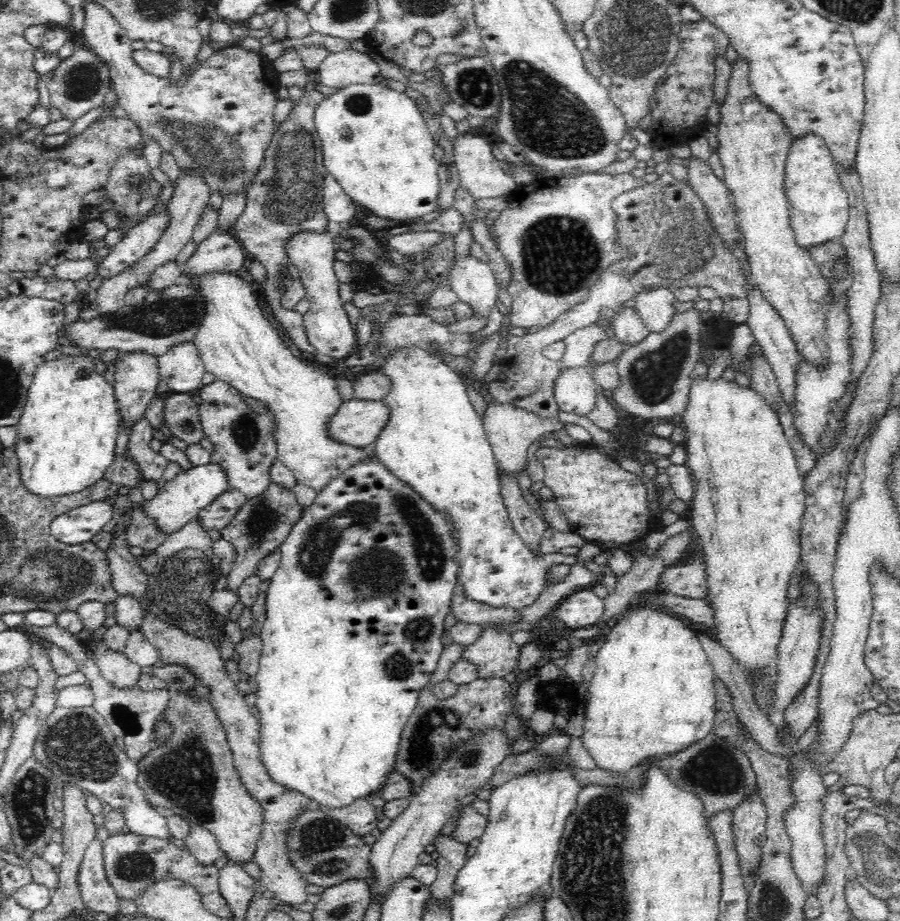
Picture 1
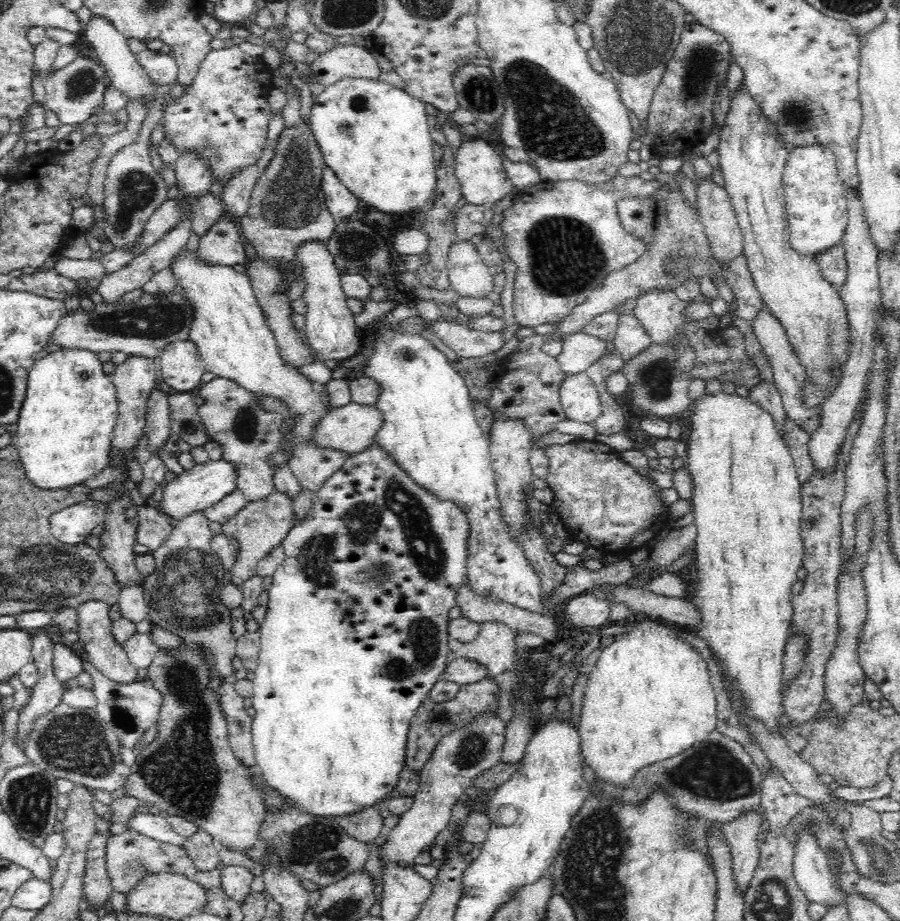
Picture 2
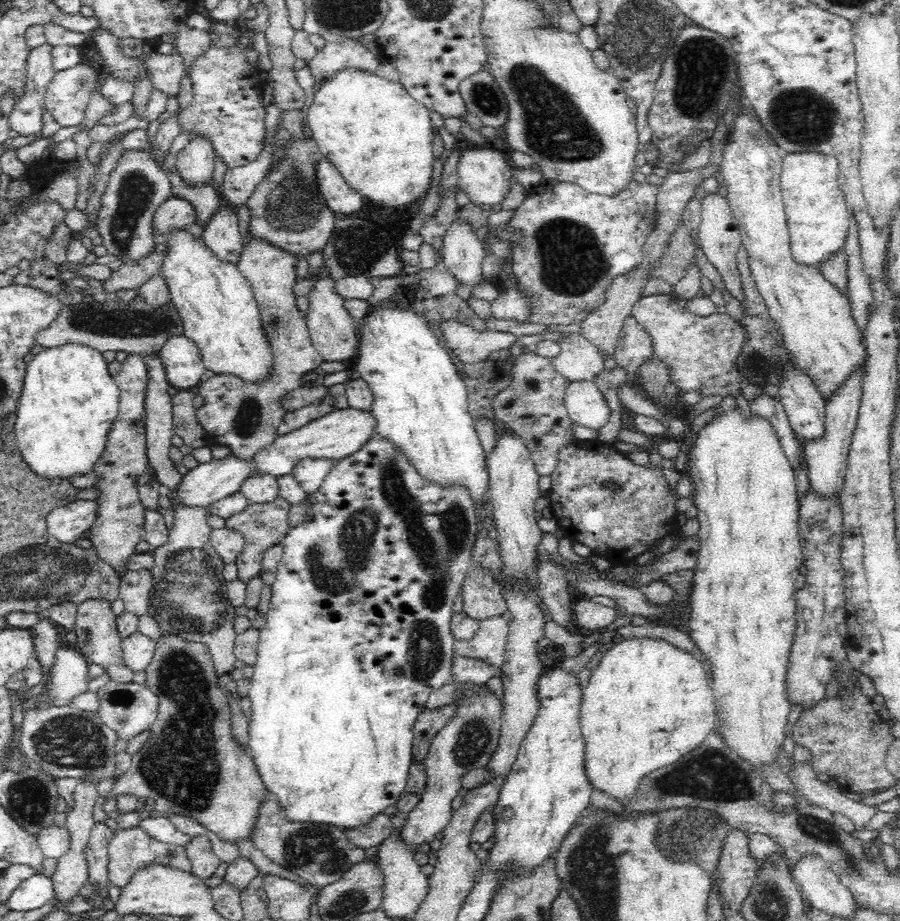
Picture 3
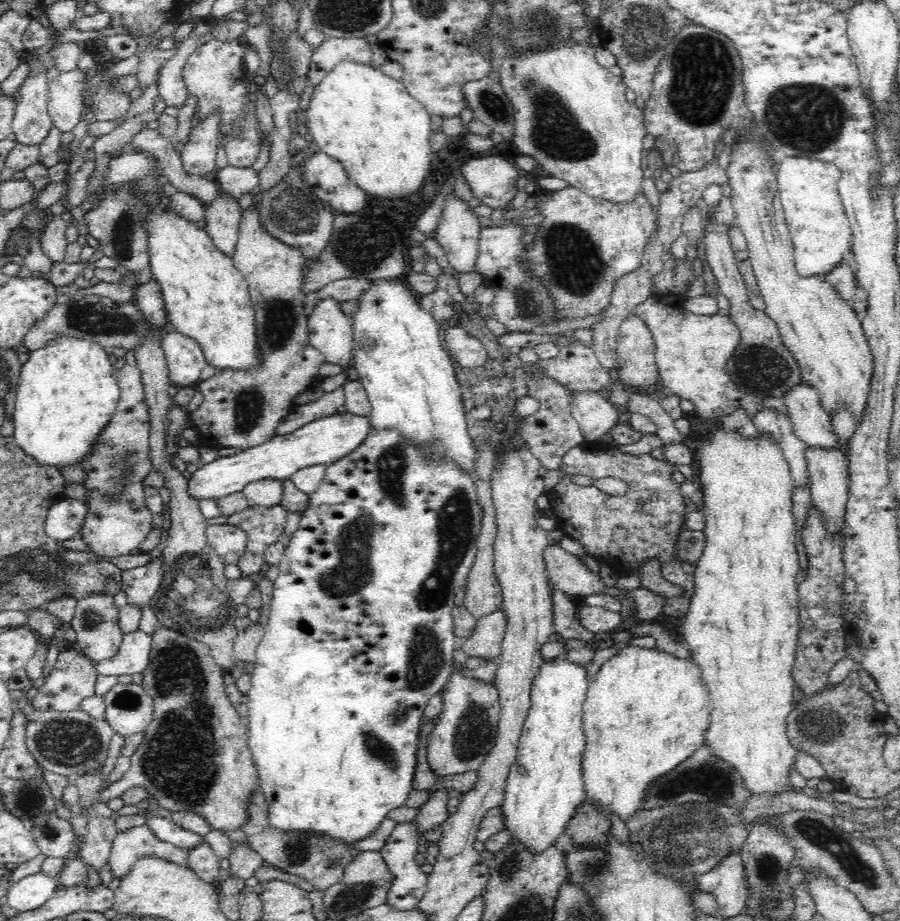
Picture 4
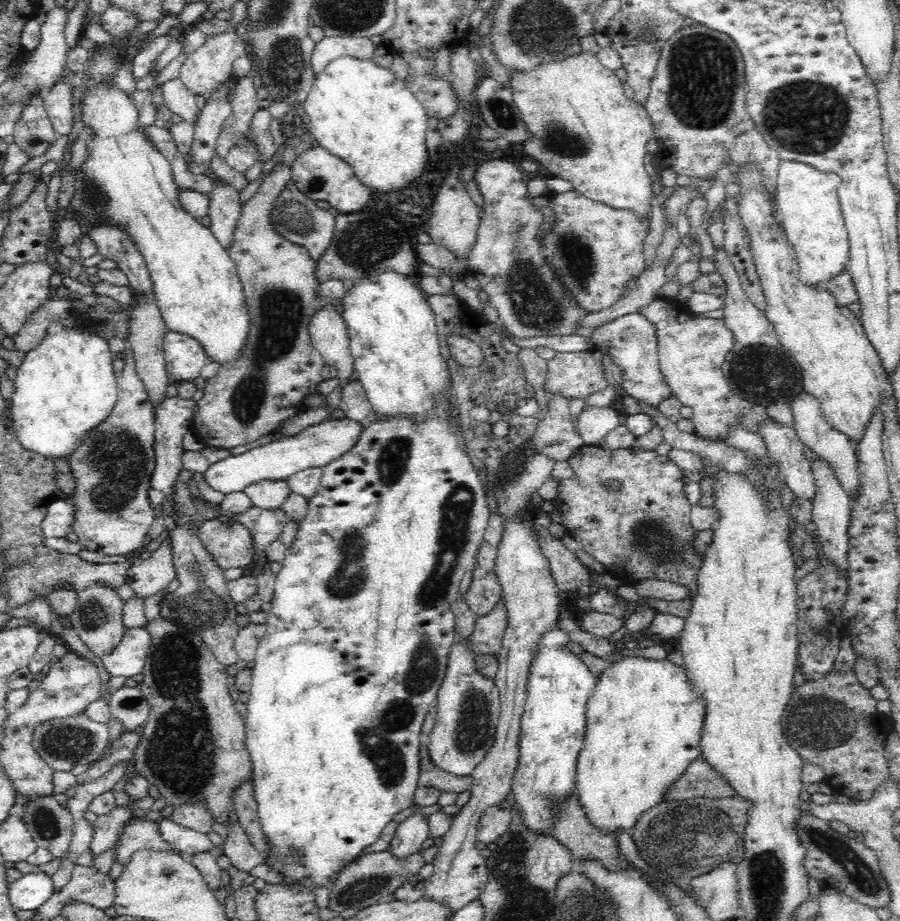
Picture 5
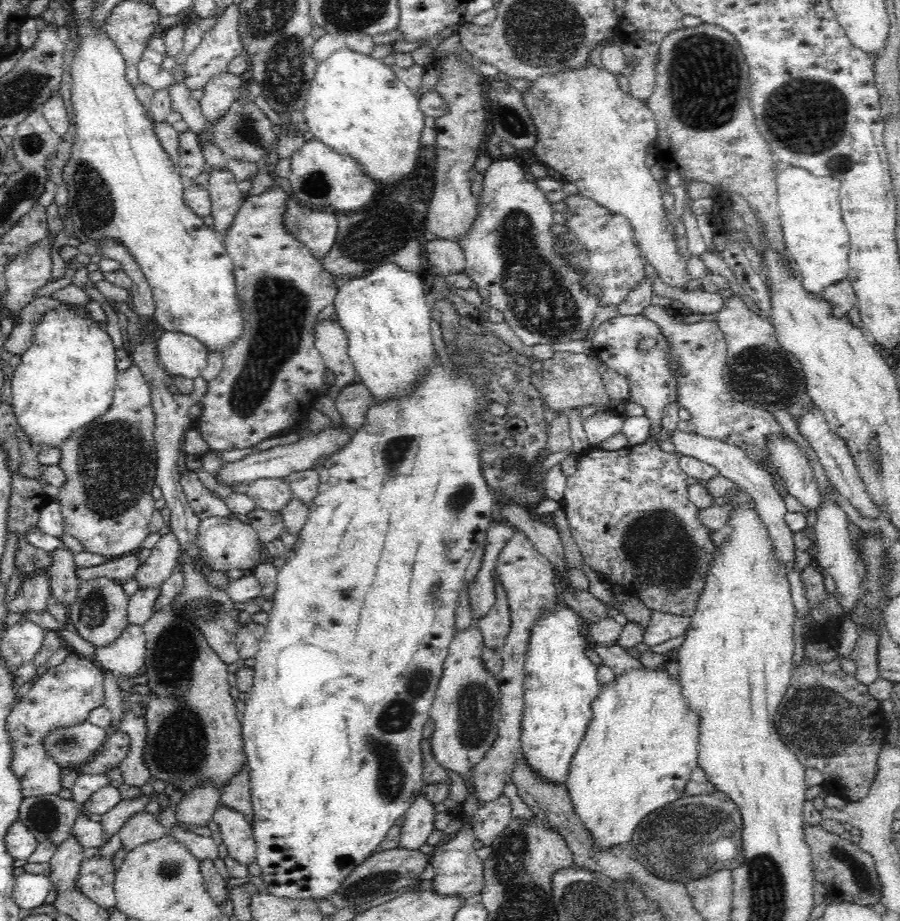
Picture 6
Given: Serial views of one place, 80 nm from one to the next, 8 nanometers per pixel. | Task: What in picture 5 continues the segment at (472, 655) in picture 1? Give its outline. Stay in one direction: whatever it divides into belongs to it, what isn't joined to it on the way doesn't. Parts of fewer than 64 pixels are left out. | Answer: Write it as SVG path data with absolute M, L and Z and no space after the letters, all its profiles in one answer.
M503 600L498 601L488 614L477 617L473 633L467 638L471 643L471 651L476 655L495 656L498 654L507 620L507 610Z

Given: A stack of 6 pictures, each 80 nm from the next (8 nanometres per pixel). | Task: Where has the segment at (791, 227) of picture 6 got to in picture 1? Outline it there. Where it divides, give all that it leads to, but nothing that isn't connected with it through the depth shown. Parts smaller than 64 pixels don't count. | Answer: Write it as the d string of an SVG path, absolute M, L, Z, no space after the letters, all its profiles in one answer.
M804 135L802 139L793 139L785 162L785 193L788 199L790 224L793 228L793 238L800 247L808 247L828 241L838 241L844 234L849 221L848 193L839 177L835 158L831 155L824 139L818 135Z

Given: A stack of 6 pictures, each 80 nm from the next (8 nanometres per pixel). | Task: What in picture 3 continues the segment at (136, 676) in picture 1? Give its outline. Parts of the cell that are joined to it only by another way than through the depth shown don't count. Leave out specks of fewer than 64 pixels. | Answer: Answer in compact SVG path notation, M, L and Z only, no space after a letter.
M88 598L77 605L75 633L77 634L77 649L86 657L89 664L98 664L111 680L119 683L132 682L134 671L126 667L122 657L122 642L116 626L116 615L110 609L111 601Z

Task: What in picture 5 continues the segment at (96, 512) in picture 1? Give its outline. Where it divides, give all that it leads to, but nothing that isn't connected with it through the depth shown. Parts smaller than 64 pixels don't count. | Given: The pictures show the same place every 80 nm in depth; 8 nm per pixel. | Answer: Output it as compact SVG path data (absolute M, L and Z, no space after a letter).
M55 498L48 504L42 522L42 530L46 538L66 538L72 532L76 507L70 499Z

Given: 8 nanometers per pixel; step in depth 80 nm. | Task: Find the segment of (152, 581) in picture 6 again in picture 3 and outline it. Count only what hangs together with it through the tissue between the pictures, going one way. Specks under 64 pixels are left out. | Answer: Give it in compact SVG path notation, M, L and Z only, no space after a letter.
M128 570L121 577L119 593L124 601L125 611L136 616L147 614L149 598L151 595L152 575L151 570Z

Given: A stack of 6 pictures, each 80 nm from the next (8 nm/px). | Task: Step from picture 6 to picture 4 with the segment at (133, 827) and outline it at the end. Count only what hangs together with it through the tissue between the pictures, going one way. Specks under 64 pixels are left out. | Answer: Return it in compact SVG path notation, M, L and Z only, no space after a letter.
M143 824L119 832L112 844L108 863L112 876L121 880L140 856L164 857L176 864L188 865L187 854L185 849L158 840L148 825Z

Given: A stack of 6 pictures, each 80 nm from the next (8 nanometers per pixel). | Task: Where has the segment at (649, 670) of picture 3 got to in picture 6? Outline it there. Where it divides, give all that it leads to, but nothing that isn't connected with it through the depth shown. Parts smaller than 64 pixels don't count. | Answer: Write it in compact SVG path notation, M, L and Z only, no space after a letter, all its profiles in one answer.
M664 666L628 669L614 680L601 685L598 698L591 704L592 718L570 761L566 790L573 804L573 814L590 837L595 852L624 847L632 840L640 822L652 811L664 808L684 796L686 782L699 758L698 718L687 710L684 695Z

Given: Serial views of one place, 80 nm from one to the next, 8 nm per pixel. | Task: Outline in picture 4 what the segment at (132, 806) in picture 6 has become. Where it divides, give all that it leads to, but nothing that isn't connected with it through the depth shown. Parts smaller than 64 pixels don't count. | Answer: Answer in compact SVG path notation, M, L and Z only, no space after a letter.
M112 814L111 818L91 816L88 824L88 835L81 846L80 855L83 861L100 872L109 862L112 844L119 834L116 820L120 816Z

